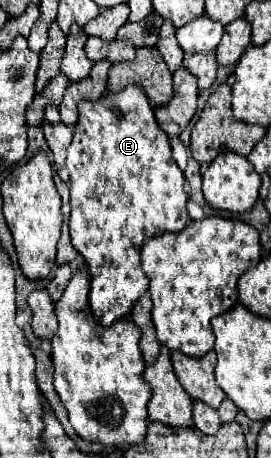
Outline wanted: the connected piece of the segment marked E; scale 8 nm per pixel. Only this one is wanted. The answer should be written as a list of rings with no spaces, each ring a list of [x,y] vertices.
[[[128,84],[112,92],[106,90],[98,100],[78,102],[78,122],[74,126],[74,140],[68,146],[70,172],[70,236],[72,246],[84,256],[90,274],[90,306],[96,322],[110,326],[124,318],[134,302],[148,290],[148,278],[140,262],[140,246],[146,238],[162,232],[180,232],[188,224],[184,174],[170,156],[170,142],[154,118],[142,86]]]

